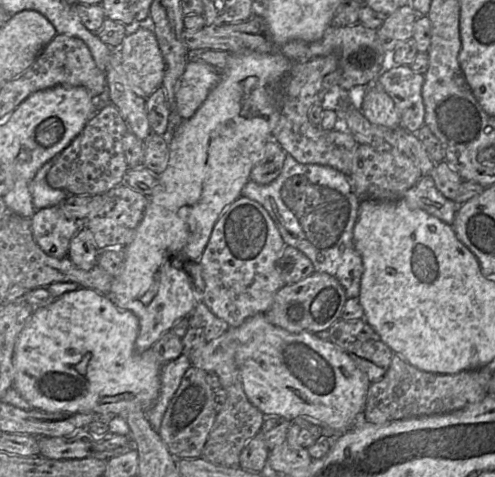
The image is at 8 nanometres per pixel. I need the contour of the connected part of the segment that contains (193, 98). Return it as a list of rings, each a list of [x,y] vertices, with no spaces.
[[[190,59],[179,79],[175,104],[182,120],[190,119],[218,84],[220,74],[209,65]]]

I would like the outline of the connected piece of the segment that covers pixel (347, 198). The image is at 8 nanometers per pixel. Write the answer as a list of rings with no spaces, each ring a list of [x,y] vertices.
[[[286,153],[277,178],[265,185],[250,179],[242,188],[241,196],[265,208],[285,245],[305,254],[315,272],[326,273],[337,279],[347,299],[358,298],[363,263],[354,247],[353,229],[361,199],[355,194],[346,175],[330,166],[300,164]]]

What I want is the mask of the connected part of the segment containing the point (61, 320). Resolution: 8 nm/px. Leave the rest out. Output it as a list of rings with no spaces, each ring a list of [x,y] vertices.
[[[80,287],[77,290],[66,292],[49,305],[36,310],[25,323],[19,333],[13,353],[14,382],[13,388],[31,405],[32,408],[46,412],[93,412],[96,414],[121,415],[126,419],[127,413],[135,410],[146,412],[158,398],[160,391],[160,370],[162,363],[152,348],[138,352],[135,341],[139,333],[139,320],[137,316],[125,309],[118,308],[108,297],[91,288]]]

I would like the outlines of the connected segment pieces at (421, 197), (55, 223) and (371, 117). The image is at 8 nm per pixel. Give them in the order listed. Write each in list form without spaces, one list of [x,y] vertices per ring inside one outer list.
[[[422,176],[406,192],[404,200],[412,209],[423,210],[450,226],[453,224],[458,205],[441,194],[430,176]]]
[[[58,206],[36,210],[30,220],[34,240],[47,255],[57,259],[68,257],[70,241],[82,221],[67,217]]]
[[[371,85],[364,97],[361,111],[365,118],[376,125],[391,130],[401,126],[400,115],[393,99],[378,85]]]

